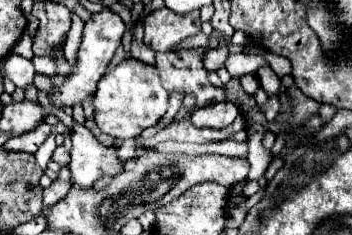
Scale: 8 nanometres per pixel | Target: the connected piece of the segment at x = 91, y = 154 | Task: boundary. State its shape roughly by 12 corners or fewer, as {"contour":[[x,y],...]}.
{"contour":[[82,124],[72,126],[71,179],[92,186],[124,164]]}

